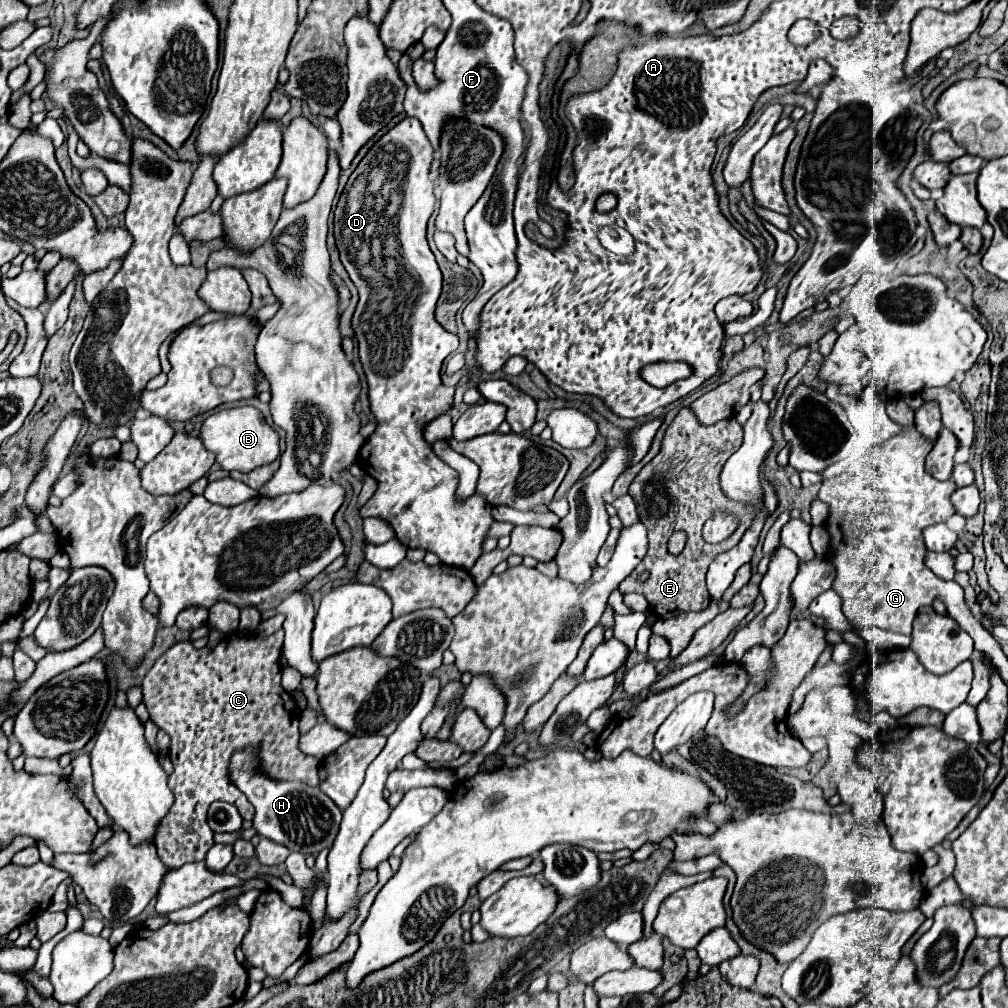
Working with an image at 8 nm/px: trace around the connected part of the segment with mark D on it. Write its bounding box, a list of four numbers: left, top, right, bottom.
[335,118,493,570]

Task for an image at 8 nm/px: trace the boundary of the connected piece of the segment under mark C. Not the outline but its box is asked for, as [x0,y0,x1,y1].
[141,630,319,868]

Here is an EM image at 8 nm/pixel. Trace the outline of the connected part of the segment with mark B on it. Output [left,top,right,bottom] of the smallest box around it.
[201,406,281,472]

